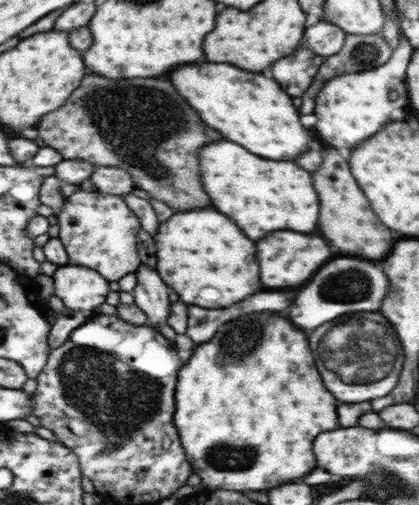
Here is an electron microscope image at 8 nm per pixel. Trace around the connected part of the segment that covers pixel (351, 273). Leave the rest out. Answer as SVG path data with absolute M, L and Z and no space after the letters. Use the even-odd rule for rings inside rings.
M340 257L324 265L294 297L292 305L288 307L288 317L294 325L302 325L302 329L314 329L342 313L376 312L388 289L388 279L384 277L382 269L376 263L354 259L354 257Z

